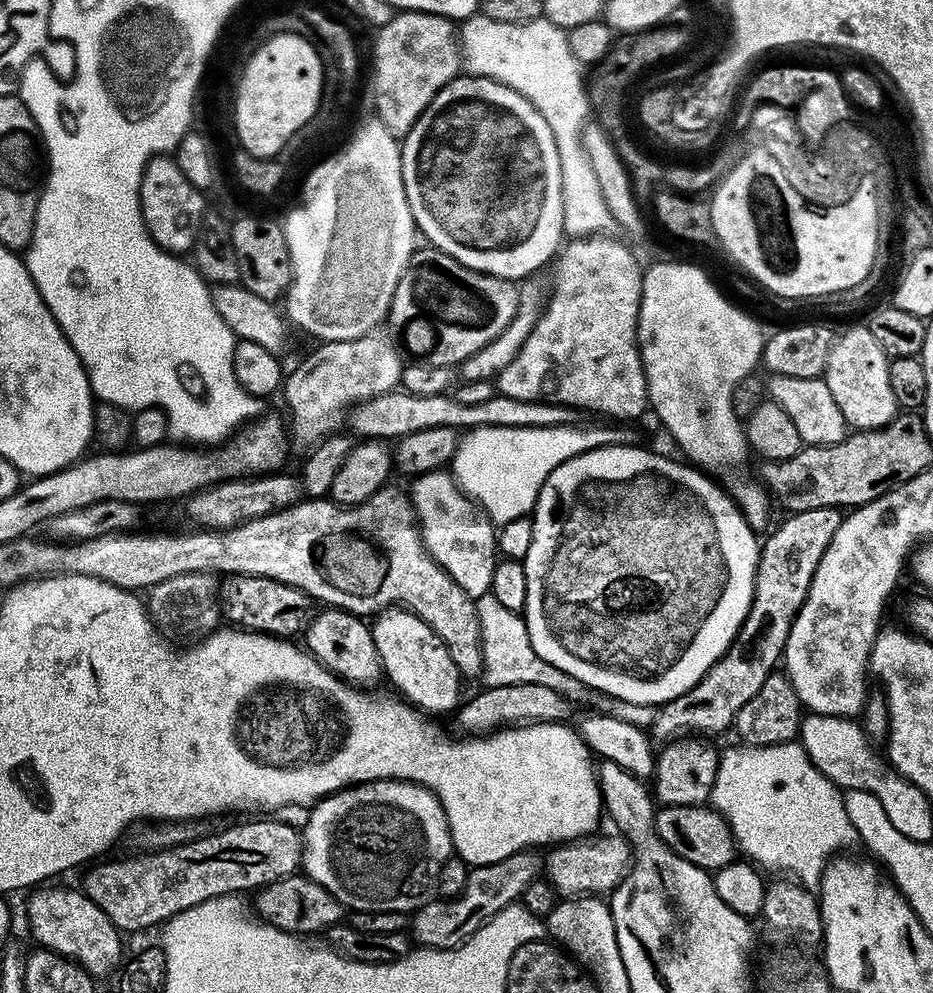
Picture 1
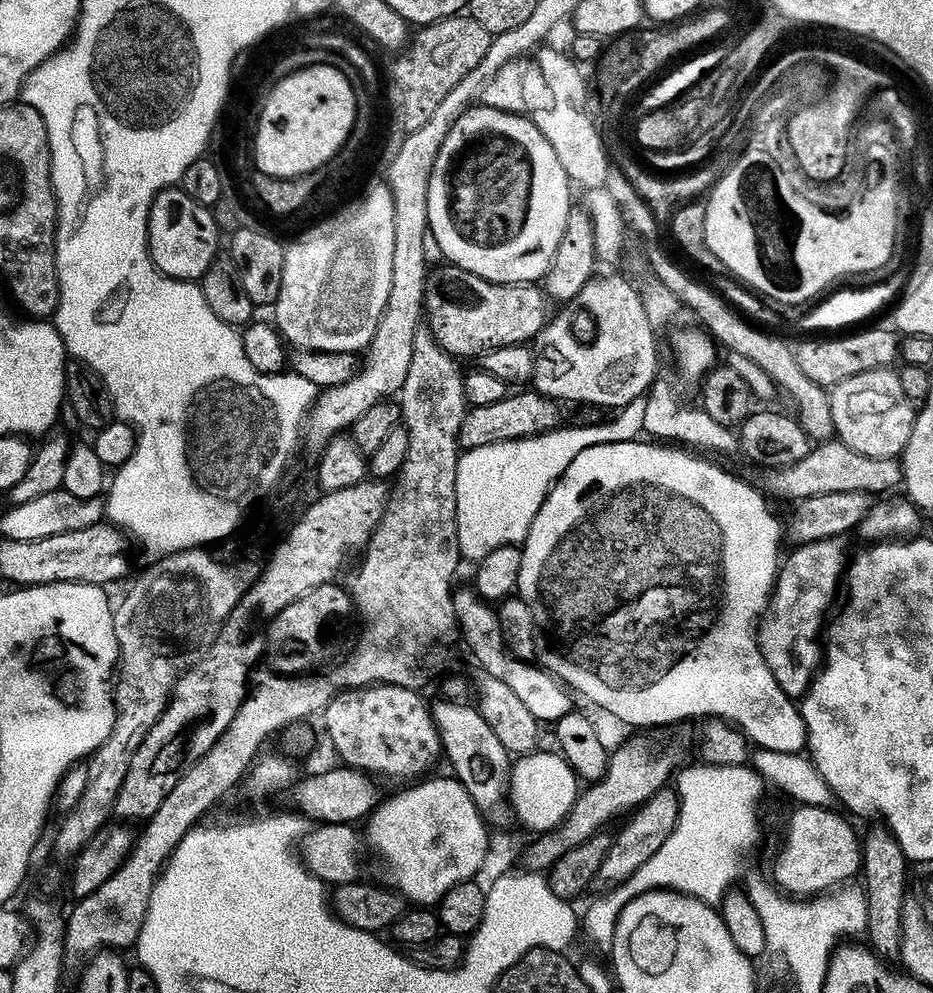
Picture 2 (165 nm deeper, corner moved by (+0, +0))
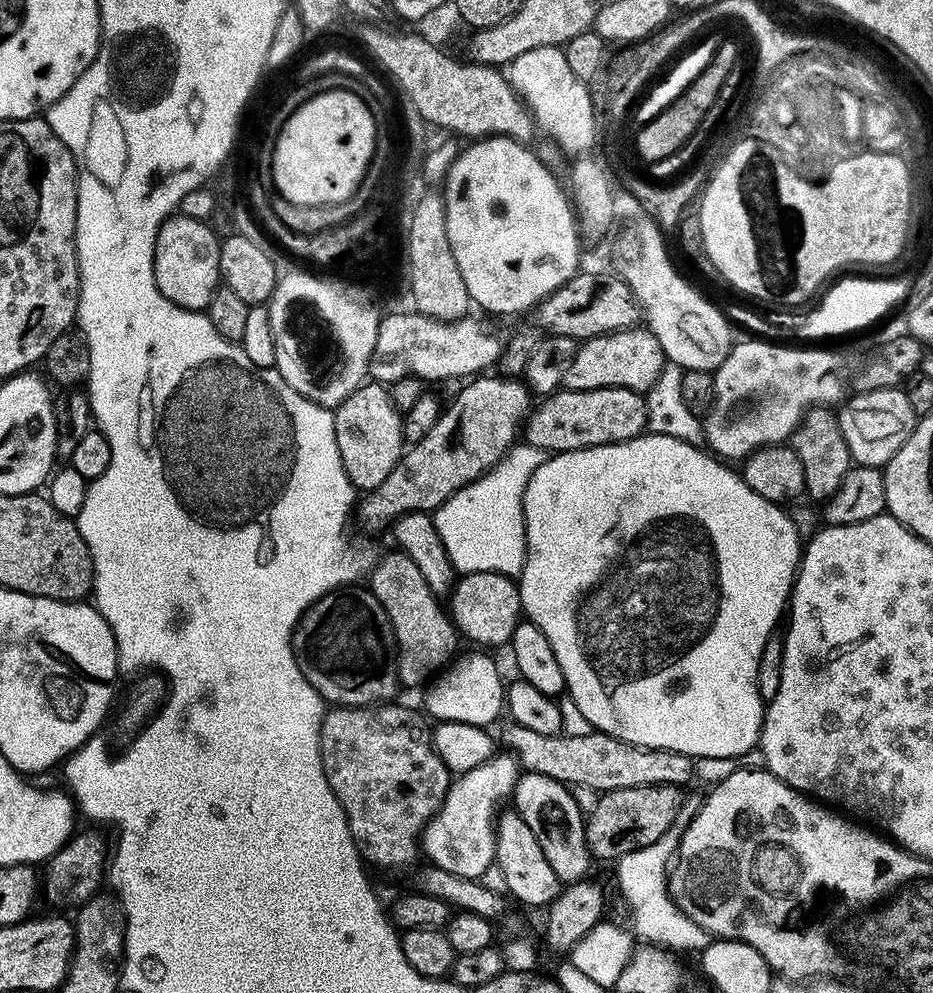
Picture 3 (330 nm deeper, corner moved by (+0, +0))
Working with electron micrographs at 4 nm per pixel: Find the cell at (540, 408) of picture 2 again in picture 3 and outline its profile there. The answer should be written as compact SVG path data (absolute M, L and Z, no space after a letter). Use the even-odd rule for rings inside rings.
M568 388L543 397L531 409L522 436L527 443L543 448L545 453L555 454L603 444L621 444L641 435L647 427L647 402L633 388Z

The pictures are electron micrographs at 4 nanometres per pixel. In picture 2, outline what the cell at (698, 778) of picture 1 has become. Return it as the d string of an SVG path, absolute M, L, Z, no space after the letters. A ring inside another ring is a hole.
M668 786L659 788L645 804L635 809L623 821L625 824L621 826L620 833L612 836L612 844L608 847L608 857L602 862L602 866L598 866L591 887L597 888L597 893L604 894L609 889L626 882L638 870L638 866L650 862L650 858L654 858L654 854L662 850L662 842L666 842L666 838L670 836L670 830L674 828L678 820L679 809L680 797Z

